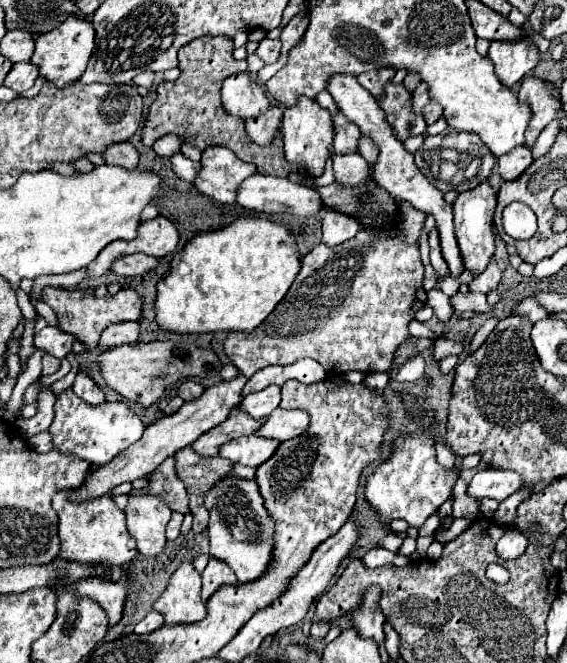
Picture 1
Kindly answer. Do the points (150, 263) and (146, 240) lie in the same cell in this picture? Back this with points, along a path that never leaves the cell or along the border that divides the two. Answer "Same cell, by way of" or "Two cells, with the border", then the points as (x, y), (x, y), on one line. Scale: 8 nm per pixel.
Two cells, with the border (111, 271), (112, 264), (115, 263), (116, 260), (119, 260), (122, 256), (144, 253), (145, 255), (156, 256), (157, 259), (163, 259)

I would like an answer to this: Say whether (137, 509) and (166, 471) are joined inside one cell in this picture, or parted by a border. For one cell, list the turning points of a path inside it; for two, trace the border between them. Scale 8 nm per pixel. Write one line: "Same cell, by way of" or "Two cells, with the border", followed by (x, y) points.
Two cells, with the border (129, 497), (143, 495), (159, 496), (168, 505), (168, 508), (170, 508), (170, 510), (173, 511)

